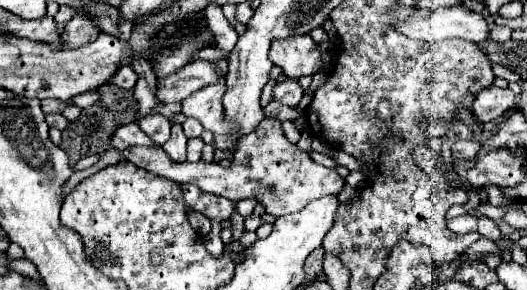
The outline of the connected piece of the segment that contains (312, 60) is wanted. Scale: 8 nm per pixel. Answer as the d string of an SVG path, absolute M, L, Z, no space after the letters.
M308 34L272 42L270 60L272 64L280 66L288 78L312 76L322 66L320 46Z

